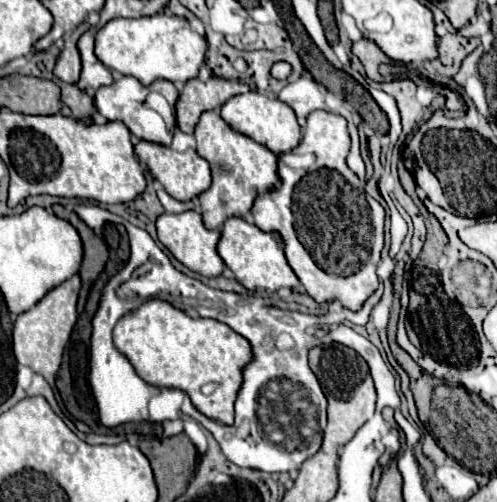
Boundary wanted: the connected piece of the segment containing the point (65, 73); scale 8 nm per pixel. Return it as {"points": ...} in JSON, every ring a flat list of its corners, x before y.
{"points":[[87,22,79,24,65,40,65,48,55,64,55,70,53,74,63,80,63,82,71,82,75,84,79,80,79,72,81,72,81,56,79,56,79,50,77,50,77,40,81,38,81,34,89,28]]}

